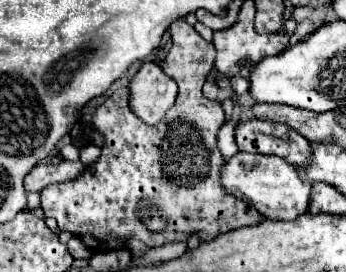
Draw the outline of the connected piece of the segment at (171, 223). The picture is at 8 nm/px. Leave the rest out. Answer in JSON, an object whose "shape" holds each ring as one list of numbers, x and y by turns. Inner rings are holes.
{"shape":[[183,19,173,21,169,33,173,47,159,67,179,85,175,105,157,125,147,125,131,113,127,93,113,93,97,107,91,119,93,127,105,137,101,157,87,165,77,179,53,183,41,191,45,217,55,217,61,231,67,229,79,235,89,249,119,249,131,237,147,241,149,245,163,245,185,241,193,233,199,235,201,243,207,243,219,233,265,221,257,209,225,193,219,183,225,157,219,153,215,137,225,115,221,101,211,101,201,93,215,61,215,47],[147,203,157,205,161,215,167,217,165,231,151,233,139,221,137,213,141,213]]}

